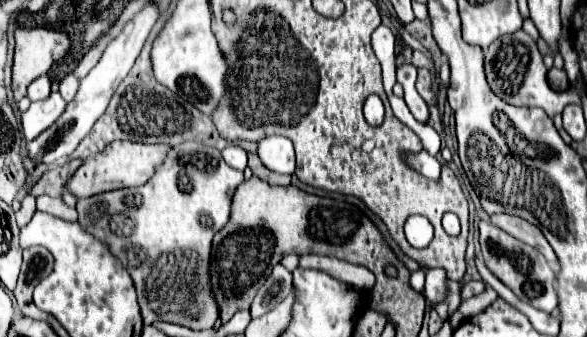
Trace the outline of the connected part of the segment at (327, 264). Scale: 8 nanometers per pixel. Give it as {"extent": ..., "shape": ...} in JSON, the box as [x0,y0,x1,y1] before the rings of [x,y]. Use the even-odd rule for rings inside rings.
{"extent":[299,254,375,292],"shape":[[[307,254],[307,256],[301,256],[299,258],[299,268],[309,268],[309,270],[323,270],[327,272],[329,276],[349,284],[349,286],[355,286],[363,292],[369,292],[375,284],[375,276],[371,270],[363,268],[363,266],[355,266],[355,264],[347,264],[343,260],[337,260],[337,258],[329,258],[329,256],[313,256],[313,254]]]}

